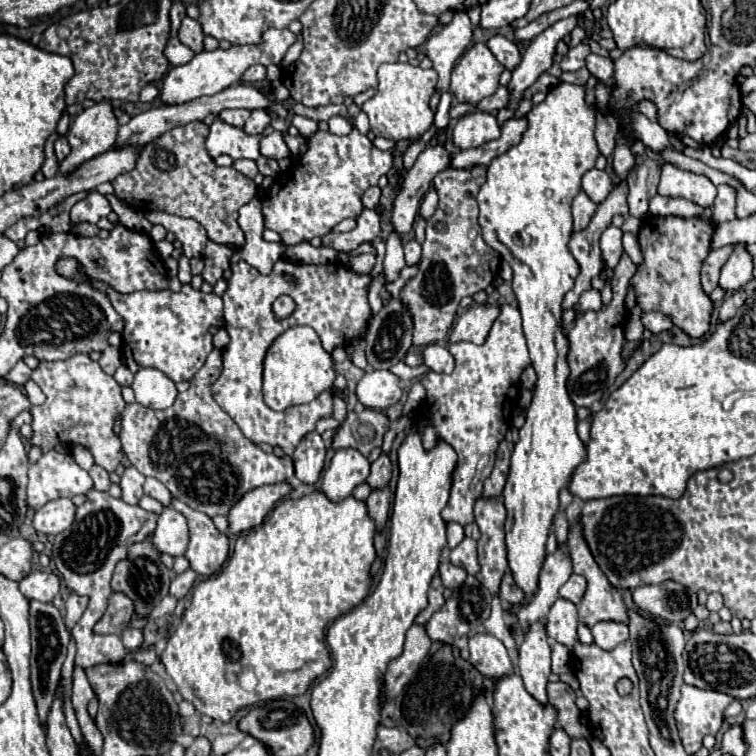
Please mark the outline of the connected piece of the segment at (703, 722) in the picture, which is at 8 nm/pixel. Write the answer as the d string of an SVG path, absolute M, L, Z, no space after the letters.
M692 685L682 687L682 697L676 705L676 725L682 745L688 755L702 747L704 735L716 735L724 715L722 711L732 703L730 695L718 691L706 691Z

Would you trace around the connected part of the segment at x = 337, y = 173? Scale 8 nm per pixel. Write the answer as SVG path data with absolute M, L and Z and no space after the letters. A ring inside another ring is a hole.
M356 127L344 137L316 131L308 139L308 149L300 157L298 167L292 173L278 175L262 199L264 227L276 231L284 245L324 237L342 219L362 213L364 191L392 169L392 159L392 151L376 149Z

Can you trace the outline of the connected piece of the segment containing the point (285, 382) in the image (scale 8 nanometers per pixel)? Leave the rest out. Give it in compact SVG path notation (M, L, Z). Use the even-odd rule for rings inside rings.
M290 327L268 349L264 357L264 403L274 411L284 411L292 405L310 403L322 391L330 391L334 385L334 361L330 353L322 349L322 343L312 327Z

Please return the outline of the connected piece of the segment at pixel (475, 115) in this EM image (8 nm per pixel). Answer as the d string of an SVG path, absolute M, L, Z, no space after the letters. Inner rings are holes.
M472 111L458 119L452 129L452 143L458 149L472 149L480 147L488 141L500 137L500 125L492 113Z

